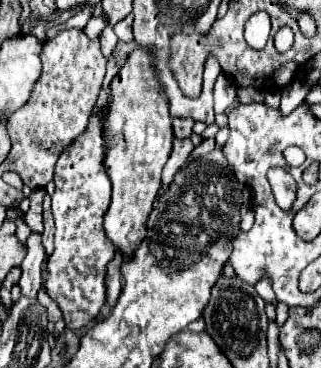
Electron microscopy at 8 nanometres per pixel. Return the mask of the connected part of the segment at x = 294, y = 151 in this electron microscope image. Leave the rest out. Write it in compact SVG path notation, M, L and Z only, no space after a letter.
M287 147L283 155L285 155L285 161L289 167L299 167L305 163L305 153L299 147Z

